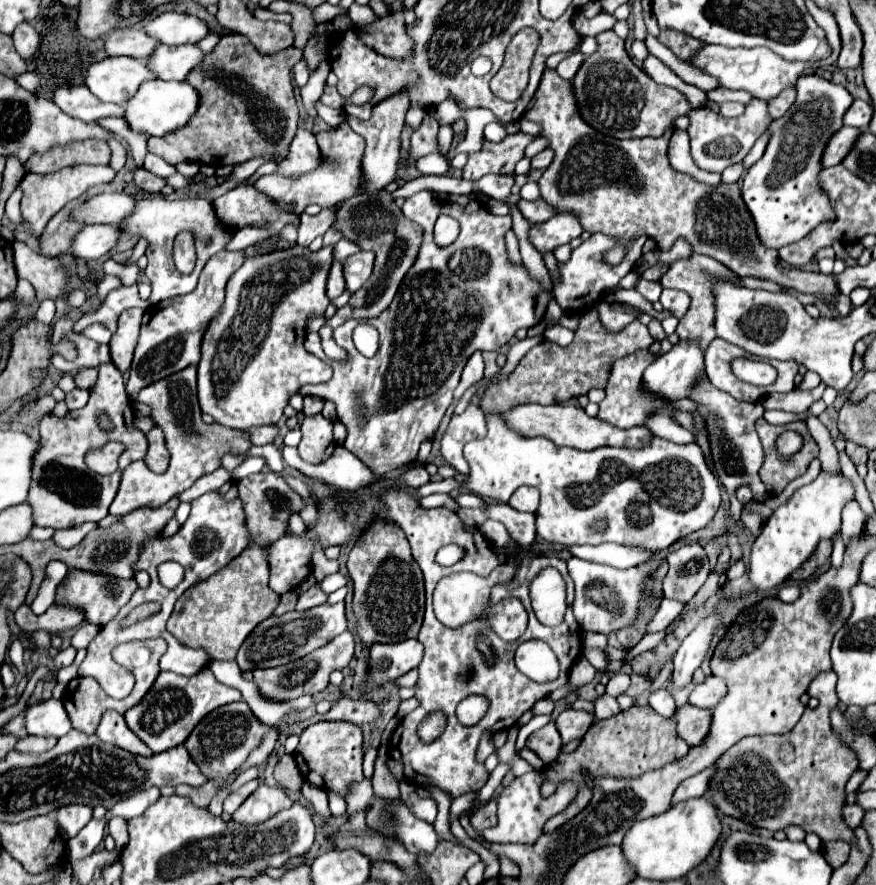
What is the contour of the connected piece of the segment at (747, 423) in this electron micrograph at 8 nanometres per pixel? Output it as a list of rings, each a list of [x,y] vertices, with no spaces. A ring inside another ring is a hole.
[[[708,379],[698,383],[698,387],[696,387],[696,391],[692,393],[690,399],[700,403],[698,411],[706,419],[716,475],[720,477],[720,481],[723,481],[722,485],[728,491],[730,500],[728,513],[734,513],[734,525],[738,525],[740,523],[740,515],[738,513],[742,513],[742,505],[736,500],[735,495],[738,487],[748,485],[758,502],[764,502],[769,497],[765,485],[759,477],[759,470],[762,467],[762,461],[764,461],[764,451],[762,451],[760,439],[758,439],[758,435],[754,431],[754,423],[756,423],[756,419],[760,419],[764,415],[764,407],[758,401],[756,403],[736,401],[736,399],[732,399],[732,395],[712,387],[712,383]]]

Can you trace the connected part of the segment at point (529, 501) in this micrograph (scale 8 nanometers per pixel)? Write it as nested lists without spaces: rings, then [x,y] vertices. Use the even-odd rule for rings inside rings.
[[[520,487],[512,497],[510,497],[510,505],[516,511],[524,511],[524,513],[536,513],[538,507],[538,491],[536,487]]]

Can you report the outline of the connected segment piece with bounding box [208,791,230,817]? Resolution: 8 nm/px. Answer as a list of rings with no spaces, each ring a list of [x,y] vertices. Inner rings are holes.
[[[218,791],[218,793],[212,797],[212,801],[210,801],[210,805],[208,805],[208,811],[212,811],[212,815],[220,817],[220,813],[222,813],[222,801],[228,797],[228,793],[230,793],[230,791]]]

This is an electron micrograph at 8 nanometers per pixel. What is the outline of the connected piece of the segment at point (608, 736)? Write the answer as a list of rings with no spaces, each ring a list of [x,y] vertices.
[[[634,705],[626,711],[620,711],[618,715],[610,717],[610,719],[598,721],[596,725],[592,725],[588,729],[588,733],[584,735],[582,745],[578,745],[578,749],[574,749],[570,753],[562,751],[558,755],[558,759],[548,767],[548,779],[540,787],[542,795],[552,795],[556,791],[556,787],[566,781],[574,783],[578,787],[578,793],[576,793],[574,801],[562,813],[558,813],[546,821],[544,833],[552,833],[556,827],[566,823],[574,815],[578,815],[588,805],[588,799],[592,797],[592,789],[588,787],[586,777],[640,777],[646,771],[662,769],[664,765],[686,757],[688,751],[690,751],[690,745],[684,743],[684,739],[680,739],[676,735],[674,721],[664,719],[648,705]]]

